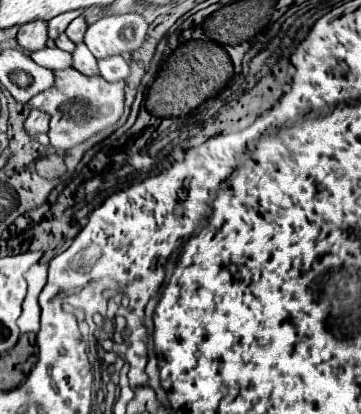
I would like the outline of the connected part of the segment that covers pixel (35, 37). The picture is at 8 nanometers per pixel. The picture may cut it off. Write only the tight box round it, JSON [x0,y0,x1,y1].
[18,21,48,51]

